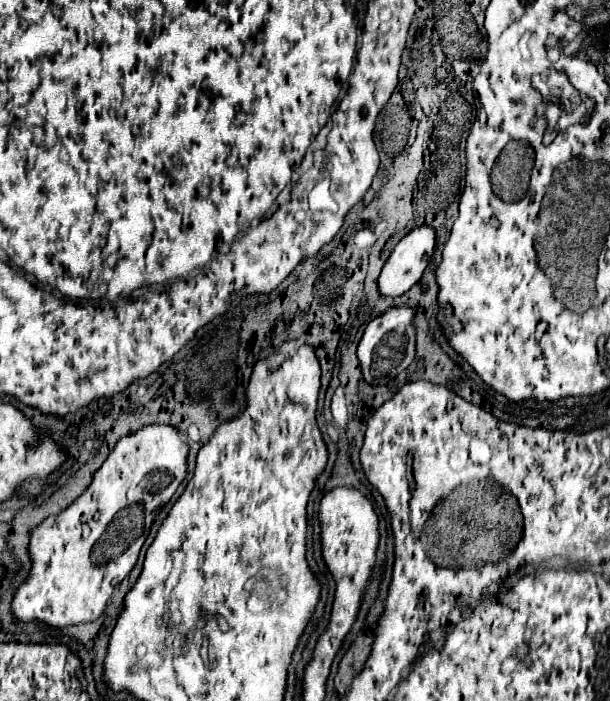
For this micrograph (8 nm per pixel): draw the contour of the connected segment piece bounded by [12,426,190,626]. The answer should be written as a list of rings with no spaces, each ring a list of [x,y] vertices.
[[[146,426],[130,436],[120,438],[108,460],[94,474],[88,490],[66,510],[46,518],[40,526],[34,528],[28,546],[32,558],[32,572],[30,578],[14,594],[14,618],[20,622],[40,620],[50,626],[72,626],[96,620],[114,592],[116,585],[113,580],[121,582],[134,568],[140,548],[154,524],[154,512],[166,502],[170,502],[172,494],[186,478],[188,452],[188,442],[182,440],[178,428],[174,426]]]

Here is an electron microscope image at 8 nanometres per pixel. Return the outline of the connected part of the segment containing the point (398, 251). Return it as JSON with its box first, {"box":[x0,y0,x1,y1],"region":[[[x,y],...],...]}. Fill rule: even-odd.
{"box":[378,226,434,298],"region":[[[428,226],[408,232],[396,244],[378,276],[378,294],[382,298],[398,298],[406,294],[428,266],[434,244],[434,232]]]}

